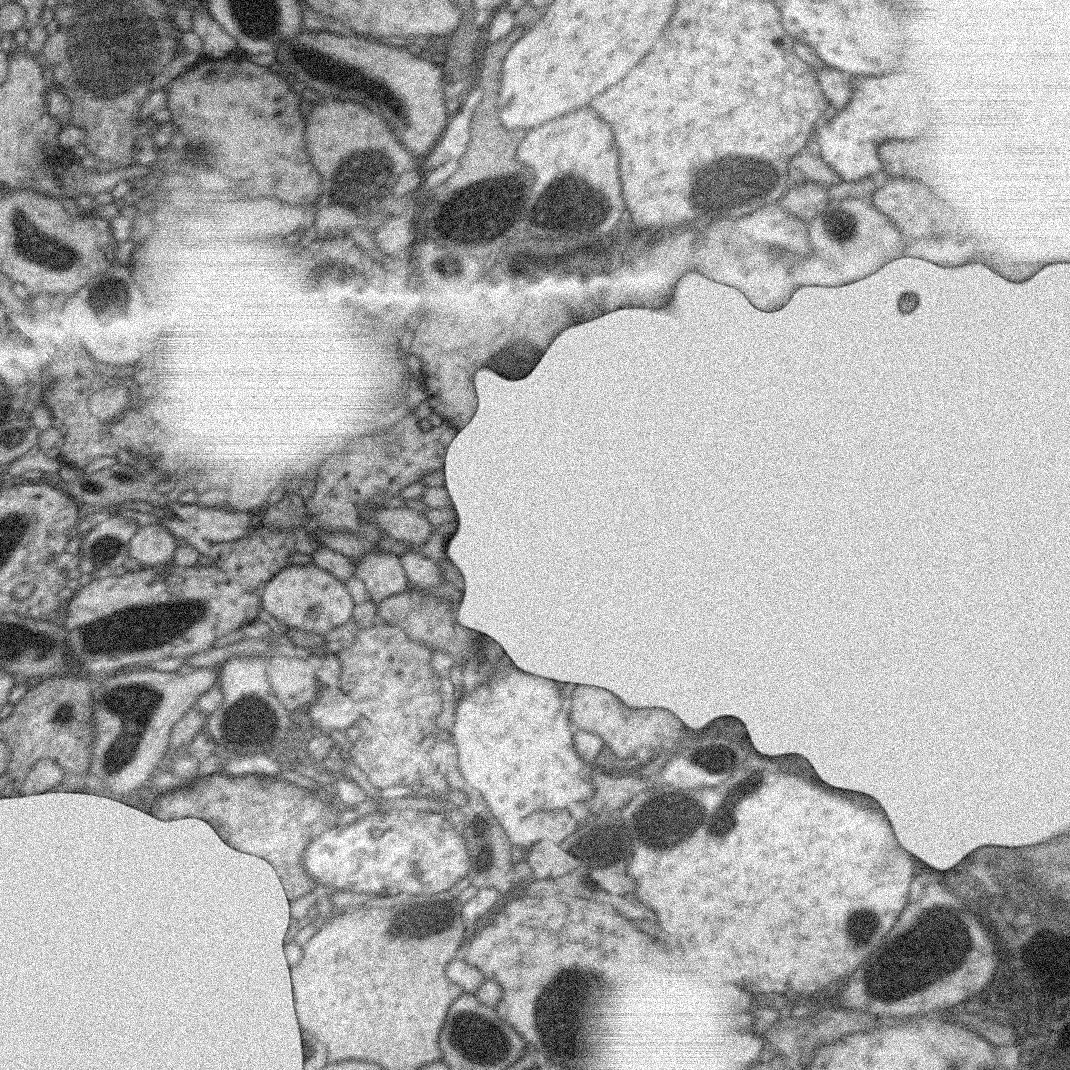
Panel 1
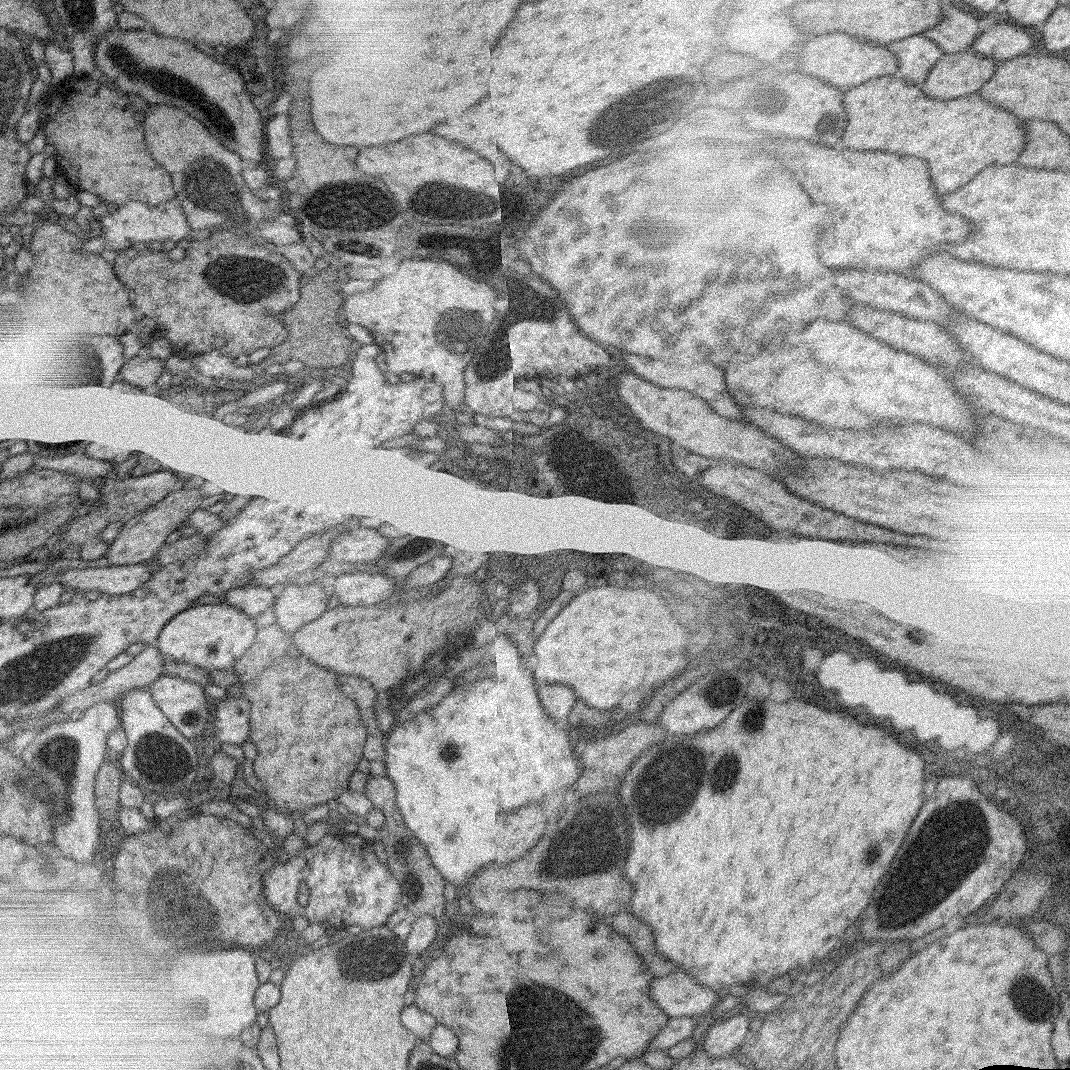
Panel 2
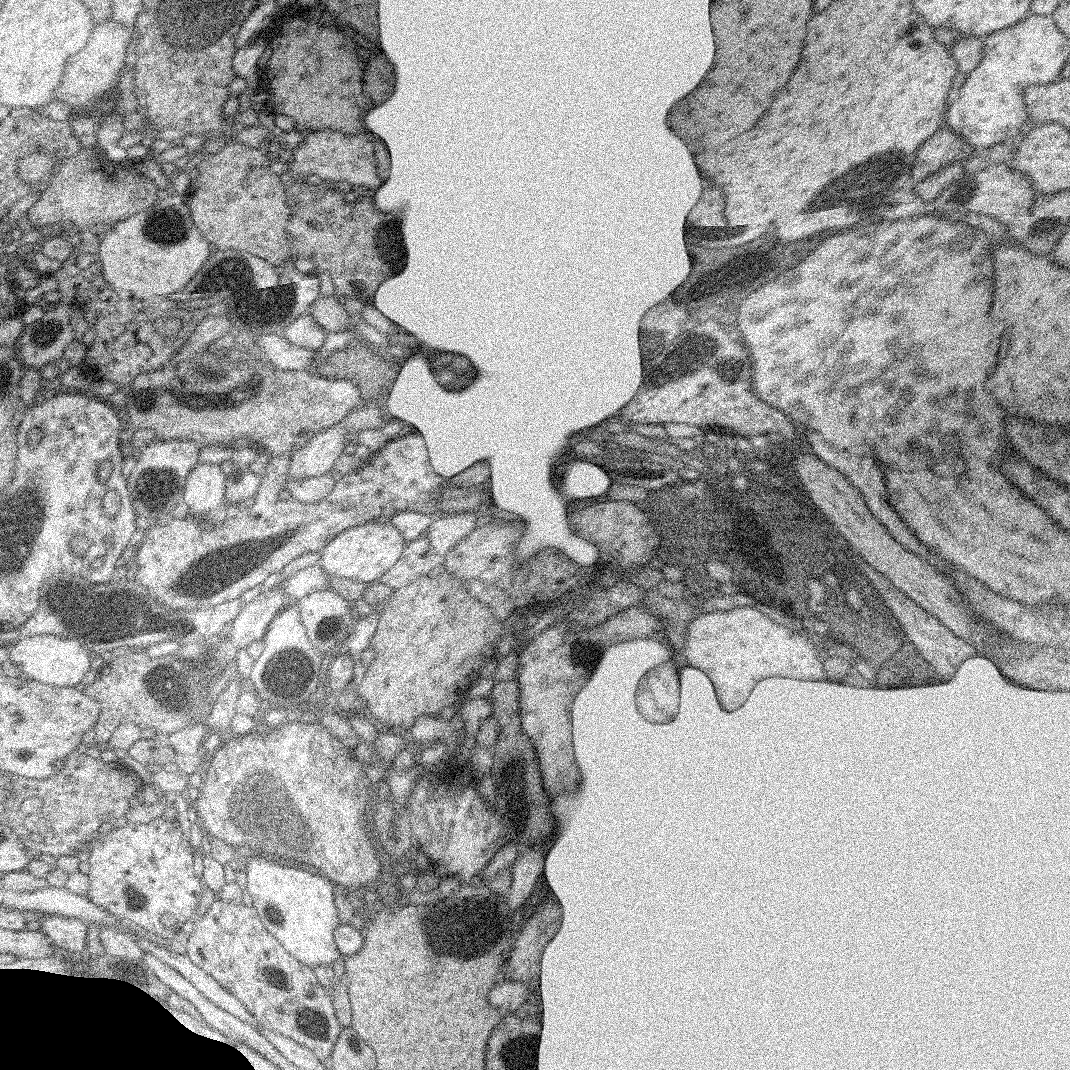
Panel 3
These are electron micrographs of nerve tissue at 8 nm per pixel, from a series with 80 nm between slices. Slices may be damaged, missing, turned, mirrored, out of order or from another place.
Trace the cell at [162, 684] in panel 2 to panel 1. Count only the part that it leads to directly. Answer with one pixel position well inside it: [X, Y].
[294, 680]

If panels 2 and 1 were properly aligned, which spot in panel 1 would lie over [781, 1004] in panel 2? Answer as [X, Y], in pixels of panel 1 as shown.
[768, 1018]

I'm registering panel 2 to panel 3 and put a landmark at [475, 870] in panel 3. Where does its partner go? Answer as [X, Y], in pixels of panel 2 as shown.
[376, 916]

